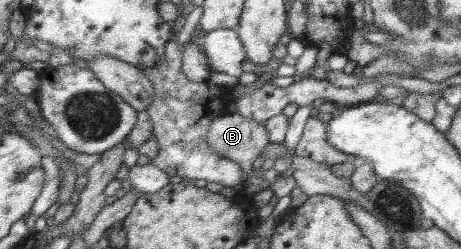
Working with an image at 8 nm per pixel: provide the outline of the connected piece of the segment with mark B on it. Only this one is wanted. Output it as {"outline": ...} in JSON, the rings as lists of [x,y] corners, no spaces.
{"outline":[[[238,112],[233,115],[222,115],[208,125],[207,142],[215,154],[236,162],[241,168],[244,168],[247,175],[252,172],[252,164],[261,156],[269,143],[263,126],[247,120],[240,116]]]}

